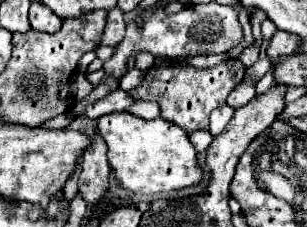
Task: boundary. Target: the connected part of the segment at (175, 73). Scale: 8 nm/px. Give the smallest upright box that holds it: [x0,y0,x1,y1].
[128,59,246,133]

